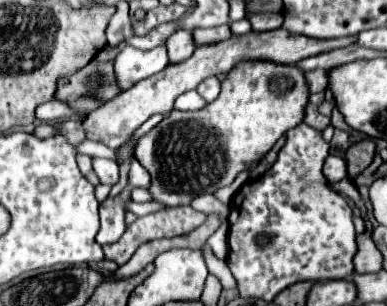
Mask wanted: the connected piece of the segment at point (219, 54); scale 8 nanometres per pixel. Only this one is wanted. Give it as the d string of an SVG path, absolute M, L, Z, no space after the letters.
M275 29L275 31L265 31L265 33L253 33L251 31L251 33L241 35L241 37L233 35L227 41L199 45L189 59L185 59L181 63L167 65L161 73L151 75L151 77L135 83L123 95L115 97L115 101L107 101L105 105L101 105L93 113L89 113L85 117L85 121L83 121L83 129L85 129L87 139L99 141L99 143L103 143L103 145L107 145L111 149L117 149L151 115L155 115L155 113L163 113L163 115L171 113L173 103L181 93L197 89L197 85L207 77L229 73L241 61L273 61L273 63L283 63L283 65L295 65L301 59L307 59L311 55L319 55L323 51L347 47L351 43L355 43L355 35L353 37L341 37L341 39L323 41L323 39L309 39L309 37L303 37L303 35L291 35L291 33L283 31L283 29Z

